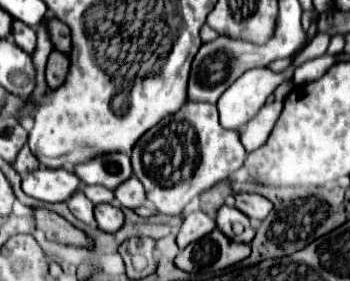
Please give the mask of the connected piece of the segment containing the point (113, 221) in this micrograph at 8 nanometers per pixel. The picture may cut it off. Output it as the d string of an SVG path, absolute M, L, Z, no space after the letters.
M96 204L94 216L98 222L98 228L104 232L116 232L124 224L124 214L120 208L112 204Z

